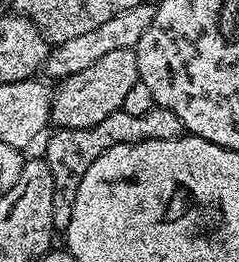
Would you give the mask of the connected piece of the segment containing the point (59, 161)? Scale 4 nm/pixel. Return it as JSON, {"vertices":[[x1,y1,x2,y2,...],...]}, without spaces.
{"vertices":[[158,106,151,108,149,114,125,114,120,110,109,114,105,122,97,122,97,126,60,128,52,131,46,137,48,140,45,159,53,174,56,201,74,200,85,170,89,170,89,166,93,166,93,162,97,162,97,158,101,158,105,150,118,144,140,144,142,140,176,140,178,136,184,135,184,132,181,118,177,118,173,110,165,110]]}

